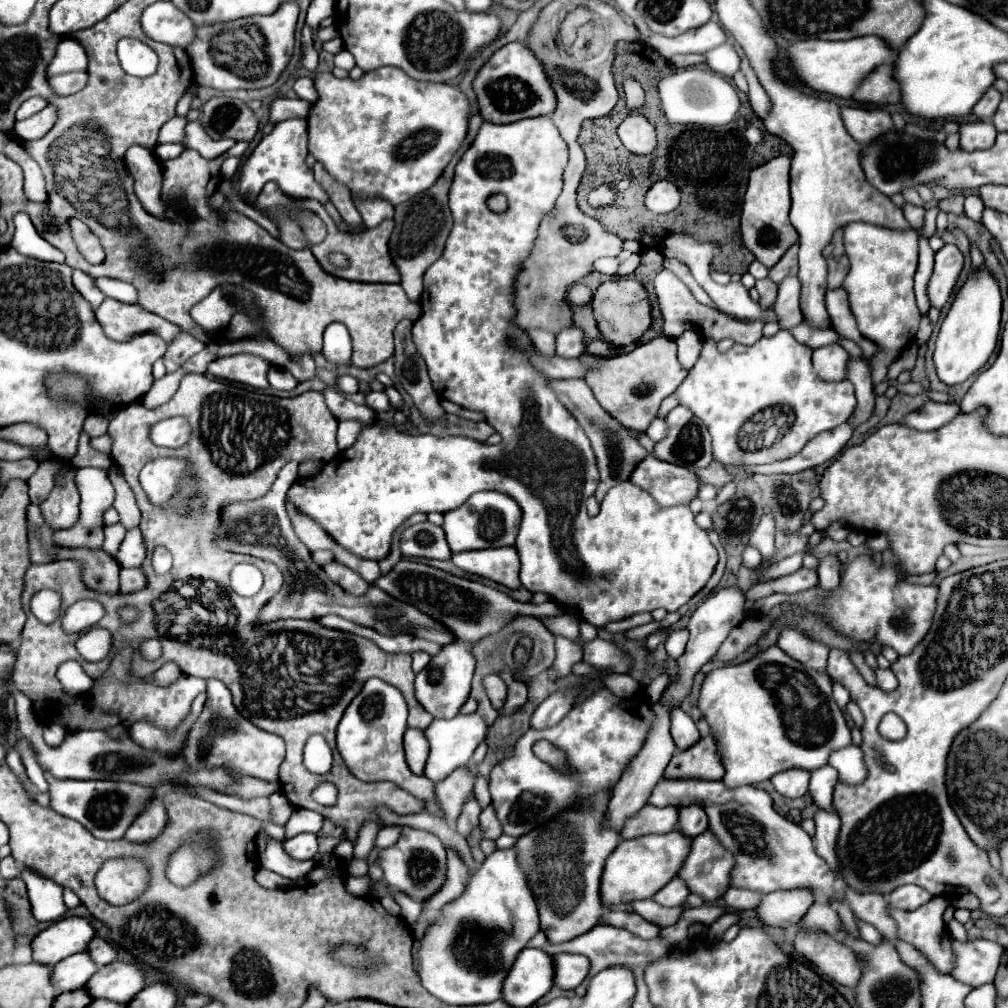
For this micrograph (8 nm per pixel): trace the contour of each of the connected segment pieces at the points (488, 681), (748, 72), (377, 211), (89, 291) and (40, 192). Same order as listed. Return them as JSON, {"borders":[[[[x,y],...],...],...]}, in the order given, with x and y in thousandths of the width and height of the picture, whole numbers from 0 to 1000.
{"borders":[[[[481,671],[479,681],[483,685],[483,690],[485,690],[487,698],[493,704],[497,704],[499,698],[501,698],[501,692],[503,692],[503,679],[495,671]]],[[[741,58],[735,62],[735,69],[737,69],[741,81],[743,81],[743,101],[745,101],[745,107],[751,113],[751,117],[757,119],[761,115],[761,111],[765,109],[765,97],[755,87],[755,83],[753,83],[747,67],[743,65],[743,60]]],[[[360,198],[354,202],[354,208],[358,210],[364,226],[372,226],[380,218],[390,216],[390,204],[386,200],[380,200],[380,198]]],[[[72,268],[72,284],[76,286],[76,290],[90,302],[92,308],[98,306],[98,302],[104,298],[102,290],[92,282],[92,276],[86,274],[80,268]]],[[[27,155],[27,167],[25,171],[25,192],[31,200],[47,200],[47,188],[45,188],[45,175],[39,167],[39,163]]]]}

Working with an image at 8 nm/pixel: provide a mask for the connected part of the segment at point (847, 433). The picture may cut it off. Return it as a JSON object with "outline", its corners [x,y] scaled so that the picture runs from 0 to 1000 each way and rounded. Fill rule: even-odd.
{"outline":[[[840,417],[826,427],[811,431],[787,454],[773,456],[773,458],[767,458],[767,460],[759,460],[759,462],[745,462],[745,464],[739,464],[739,466],[743,470],[749,470],[749,468],[769,470],[769,468],[793,468],[793,466],[799,466],[799,464],[807,464],[811,460],[816,460],[816,458],[828,454],[836,446],[836,442],[842,438],[844,431],[846,431],[846,423],[844,423],[844,417]]]}

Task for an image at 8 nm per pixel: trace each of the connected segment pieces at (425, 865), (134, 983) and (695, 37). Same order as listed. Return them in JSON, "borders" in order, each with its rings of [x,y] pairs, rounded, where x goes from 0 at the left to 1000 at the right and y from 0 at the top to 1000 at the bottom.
{"borders":[[[[400,819],[400,825],[398,825],[394,837],[390,837],[388,841],[382,841],[374,847],[374,857],[380,863],[380,875],[386,881],[402,885],[414,895],[424,893],[428,887],[432,887],[438,881],[438,877],[441,873],[441,863],[443,863],[441,841],[439,841],[438,833],[424,823],[416,823],[416,821],[408,821],[408,819]]],[[[110,954],[98,960],[94,968],[90,968],[90,972],[84,976],[84,984],[88,984],[92,992],[104,990],[114,992],[116,996],[128,996],[142,978],[144,970],[138,958],[124,954]]],[[[703,20],[701,24],[682,30],[670,38],[660,38],[660,36],[652,36],[652,34],[638,38],[634,34],[632,42],[638,42],[638,44],[650,48],[660,58],[666,58],[670,54],[697,54],[719,42],[719,30],[711,22]]]]}

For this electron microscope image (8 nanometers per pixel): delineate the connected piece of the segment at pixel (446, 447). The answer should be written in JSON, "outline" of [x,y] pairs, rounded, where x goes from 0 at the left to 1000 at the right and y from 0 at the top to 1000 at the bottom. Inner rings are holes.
{"outline":[[[545,115],[513,119],[511,123],[479,121],[469,143],[451,167],[449,185],[445,188],[445,206],[451,222],[443,236],[441,250],[426,264],[420,276],[420,312],[410,323],[410,339],[424,361],[430,385],[436,395],[443,395],[451,401],[467,401],[467,407],[477,407],[497,433],[497,440],[483,442],[457,433],[404,433],[390,419],[372,417],[358,425],[348,444],[336,448],[314,472],[293,478],[285,492],[295,506],[316,518],[340,544],[358,554],[378,556],[386,548],[392,524],[408,510],[441,510],[455,504],[475,486],[499,488],[513,496],[521,512],[511,540],[517,554],[517,579],[527,587],[543,587],[551,597],[572,605],[578,615],[596,623],[602,617],[618,615],[634,607],[648,607],[652,603],[660,603],[662,607],[674,605],[705,573],[711,560],[711,546],[703,538],[701,528],[689,520],[684,502],[654,504],[638,484],[624,476],[598,494],[596,510],[590,514],[582,512],[580,496],[590,490],[594,480],[586,438],[543,383],[543,375],[525,361],[523,347],[527,341],[523,331],[505,319],[507,313],[511,313],[507,300],[509,278],[525,254],[537,216],[549,206],[557,190],[561,163],[563,143],[557,139]],[[489,192],[503,194],[505,204],[501,210],[493,212],[485,208],[483,196]]]}

